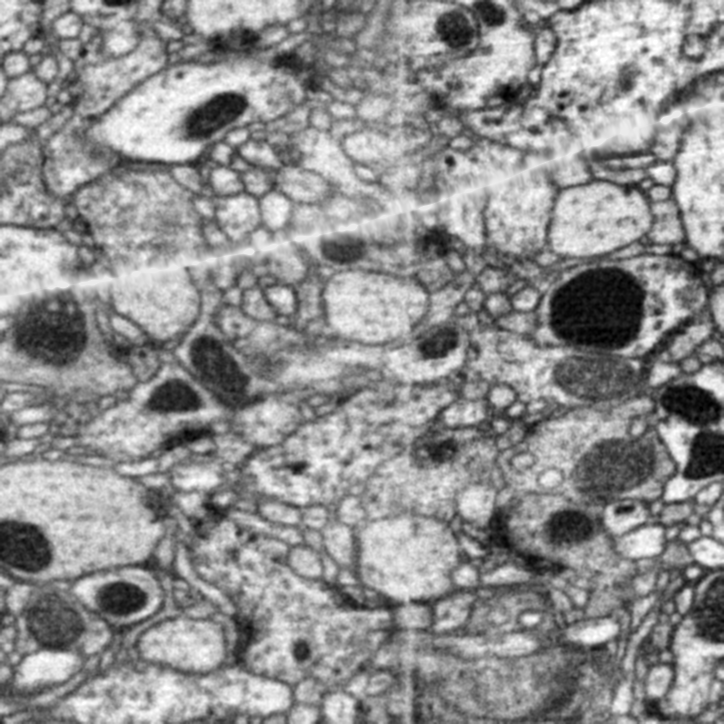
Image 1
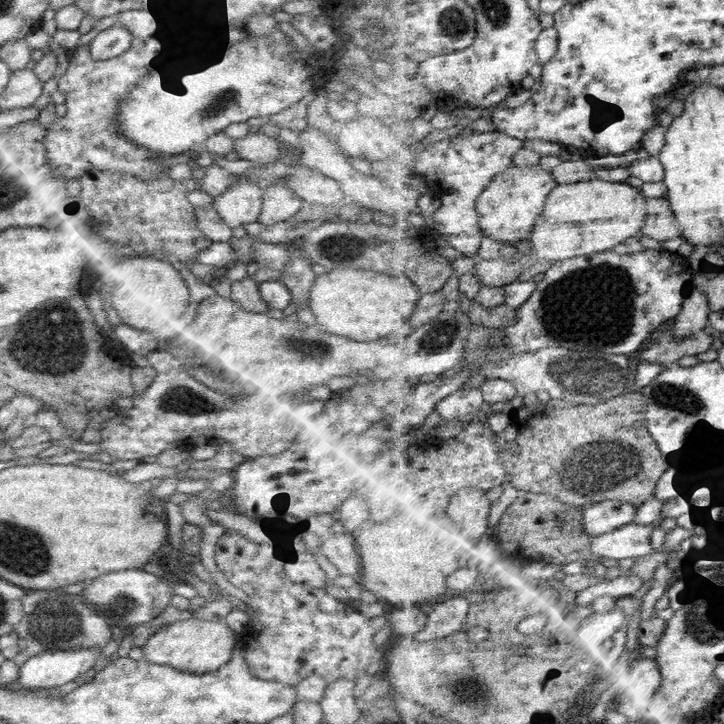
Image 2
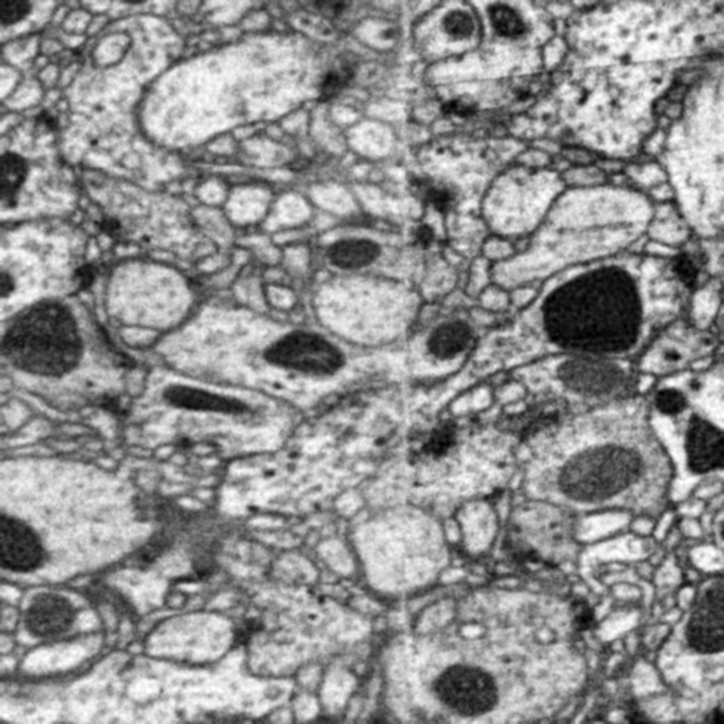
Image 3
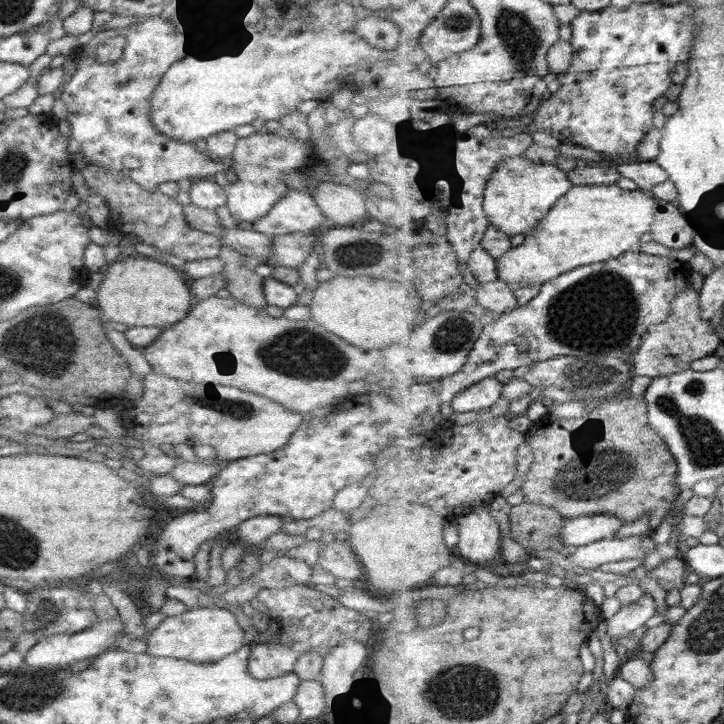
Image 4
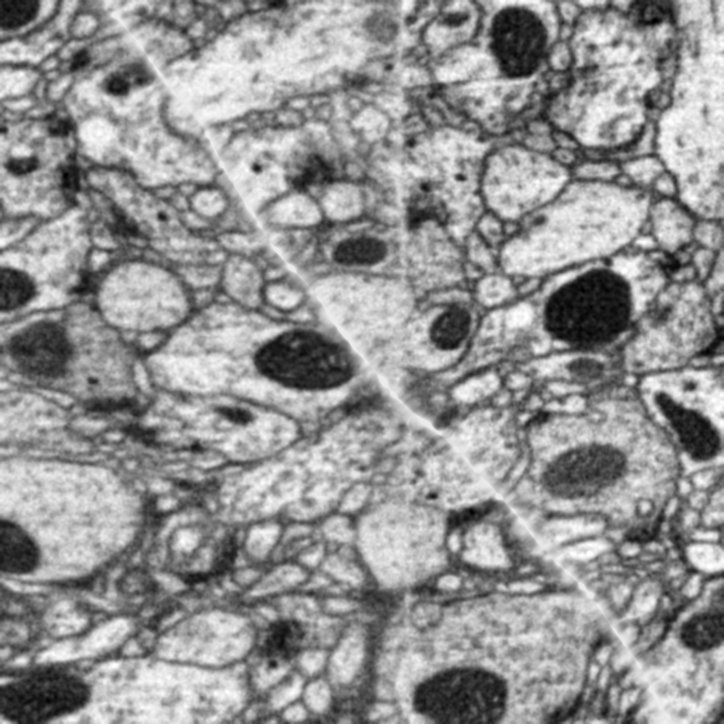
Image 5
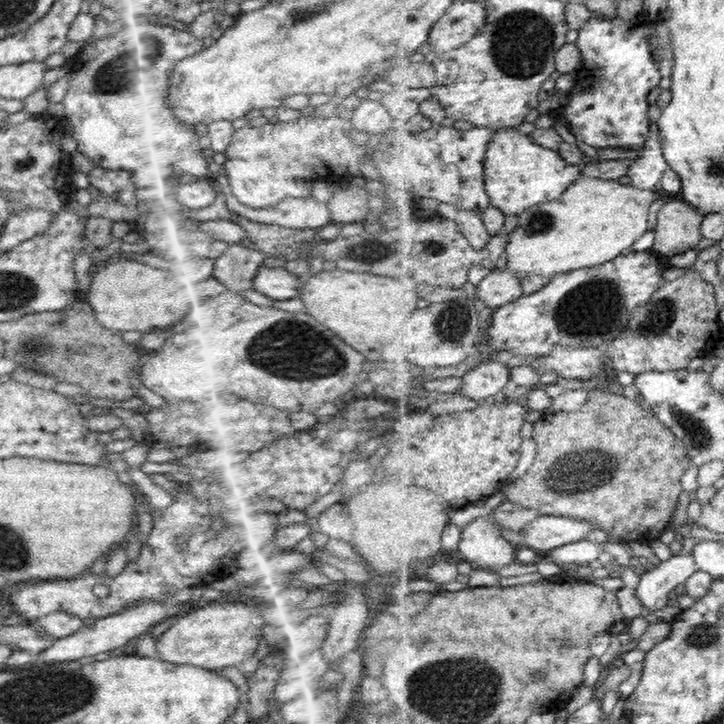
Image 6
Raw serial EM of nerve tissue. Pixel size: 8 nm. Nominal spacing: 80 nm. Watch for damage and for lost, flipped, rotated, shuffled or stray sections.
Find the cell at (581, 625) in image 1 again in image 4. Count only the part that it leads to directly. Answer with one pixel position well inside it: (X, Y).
(632, 617)

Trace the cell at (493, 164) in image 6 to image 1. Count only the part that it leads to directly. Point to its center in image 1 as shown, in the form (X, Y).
(518, 219)

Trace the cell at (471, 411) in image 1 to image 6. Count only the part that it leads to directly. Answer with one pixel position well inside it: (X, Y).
(487, 379)

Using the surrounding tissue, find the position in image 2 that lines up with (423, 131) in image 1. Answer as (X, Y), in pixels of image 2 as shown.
(422, 126)

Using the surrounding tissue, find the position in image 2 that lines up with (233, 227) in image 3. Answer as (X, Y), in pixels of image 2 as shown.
(228, 223)

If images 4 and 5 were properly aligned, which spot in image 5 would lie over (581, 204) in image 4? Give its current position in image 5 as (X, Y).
(577, 199)

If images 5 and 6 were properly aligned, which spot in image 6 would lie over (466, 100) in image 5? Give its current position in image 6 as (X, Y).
(469, 99)

